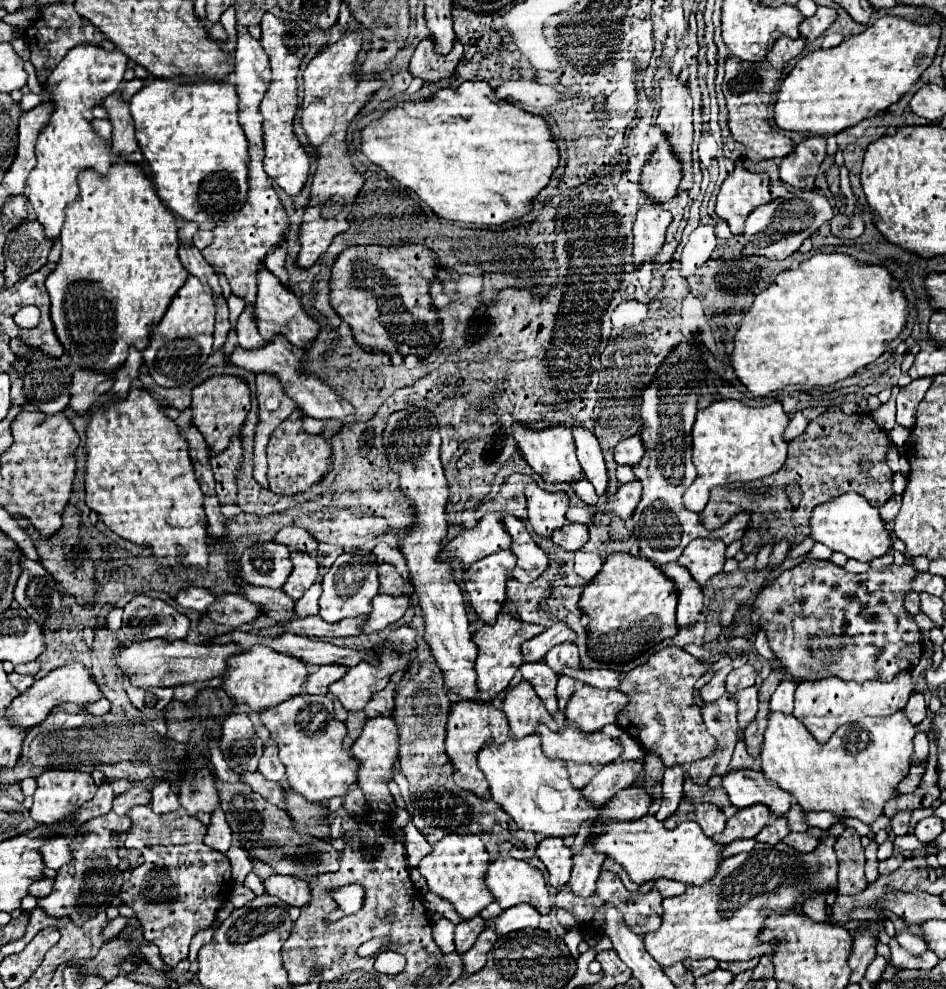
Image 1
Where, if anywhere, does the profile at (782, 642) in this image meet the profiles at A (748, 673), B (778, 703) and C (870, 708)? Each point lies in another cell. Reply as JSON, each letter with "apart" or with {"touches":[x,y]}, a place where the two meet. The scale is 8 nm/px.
{"A":"apart","B":{"touches":[791,677]},"C":{"touches":[853,681]}}

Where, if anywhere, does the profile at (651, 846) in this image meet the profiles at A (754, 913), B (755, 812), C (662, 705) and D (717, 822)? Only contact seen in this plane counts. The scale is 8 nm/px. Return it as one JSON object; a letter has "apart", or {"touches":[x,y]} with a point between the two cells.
{"A":{"touches":[708,880]},"B":{"touches":[716,842]},"C":"apart","D":{"touches":[689,820]}}

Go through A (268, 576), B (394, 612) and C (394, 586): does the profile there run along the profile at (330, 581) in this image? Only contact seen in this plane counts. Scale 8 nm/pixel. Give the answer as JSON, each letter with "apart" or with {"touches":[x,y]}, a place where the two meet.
{"A":"apart","B":{"touches":[370,603]},"C":{"touches":[377,574]}}

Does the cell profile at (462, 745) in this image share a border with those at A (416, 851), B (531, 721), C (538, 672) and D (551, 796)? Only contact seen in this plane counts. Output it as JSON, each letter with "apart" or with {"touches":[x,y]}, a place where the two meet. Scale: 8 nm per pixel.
{"A":"apart","B":{"touches":[507,722]},"C":"apart","D":{"touches":[479,767]}}

